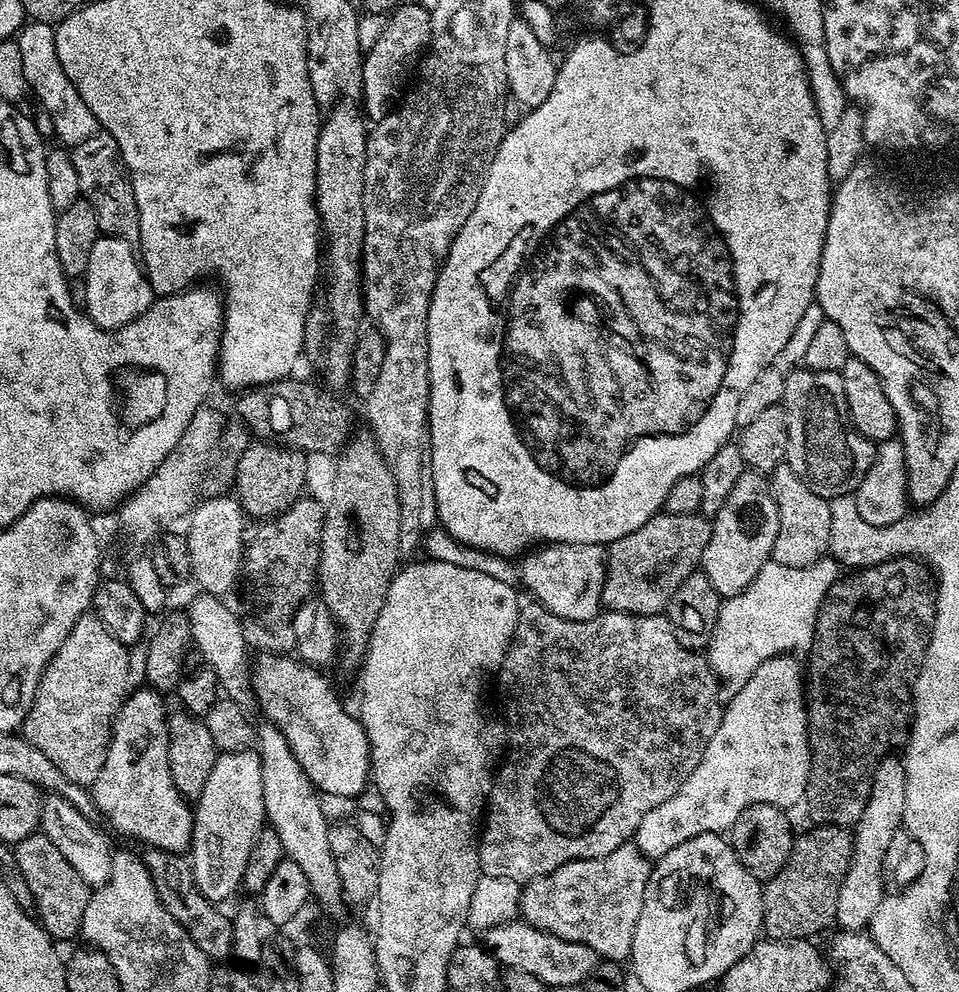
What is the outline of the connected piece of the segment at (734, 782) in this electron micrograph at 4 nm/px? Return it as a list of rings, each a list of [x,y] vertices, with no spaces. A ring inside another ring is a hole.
[[[792,654],[783,656],[775,656],[766,662],[762,662],[758,666],[758,670],[754,670],[754,674],[746,682],[746,686],[742,686],[742,690],[731,693],[729,702],[720,713],[720,721],[714,730],[714,734],[710,738],[710,742],[706,746],[706,750],[702,754],[702,758],[698,762],[698,766],[694,766],[694,770],[690,774],[690,778],[686,778],[686,782],[682,782],[682,786],[672,795],[669,800],[662,802],[662,806],[654,806],[654,810],[650,810],[650,814],[646,814],[646,818],[642,818],[642,822],[636,827],[636,835],[634,843],[639,848],[641,854],[649,858],[659,858],[664,856],[670,850],[674,850],[674,846],[678,846],[682,842],[686,842],[690,838],[694,838],[698,834],[706,832],[727,833],[731,829],[732,824],[738,818],[738,814],[742,814],[742,810],[746,810],[755,804],[773,804],[779,808],[791,809],[791,804],[796,804],[805,799],[808,790],[808,775],[810,774],[810,766],[812,765],[812,751],[808,745],[808,709],[806,707],[806,672],[796,661],[797,657]]]

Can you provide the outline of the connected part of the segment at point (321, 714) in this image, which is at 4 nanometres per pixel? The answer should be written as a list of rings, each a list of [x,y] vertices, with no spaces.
[[[280,654],[265,656],[268,657],[253,672],[252,669],[250,672],[250,683],[255,699],[258,701],[258,708],[260,704],[261,710],[268,715],[265,716],[267,723],[273,724],[284,735],[286,742],[290,742],[290,750],[294,750],[294,758],[298,758],[298,766],[306,770],[306,778],[310,778],[317,792],[325,797],[356,796],[364,787],[369,787],[372,759],[364,727],[353,713],[351,716],[344,709],[344,704],[336,697],[335,690],[320,674],[321,669],[303,662],[297,663],[295,659],[288,660],[292,658],[285,658]]]

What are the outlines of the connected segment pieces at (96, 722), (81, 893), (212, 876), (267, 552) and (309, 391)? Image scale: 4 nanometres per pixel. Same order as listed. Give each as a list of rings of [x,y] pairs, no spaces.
[[[85,614],[74,622],[70,634],[66,634],[66,642],[62,642],[52,661],[44,668],[30,714],[24,719],[22,735],[25,740],[38,746],[38,750],[42,750],[42,754],[46,754],[46,758],[50,758],[50,762],[54,762],[54,766],[70,778],[70,782],[91,786],[98,774],[102,774],[108,743],[112,741],[112,723],[129,691],[128,652],[126,645],[118,642],[118,638],[106,630],[95,614]]]
[[[33,834],[18,841],[14,846],[14,863],[22,878],[26,878],[30,894],[34,894],[35,915],[48,935],[56,942],[77,939],[80,936],[82,914],[86,914],[86,902],[90,895],[90,886],[78,875],[78,870],[66,862],[58,846],[54,846],[54,842],[50,842],[50,838],[43,834]]]
[[[252,750],[220,752],[214,762],[214,770],[210,770],[210,778],[206,778],[206,786],[202,794],[195,797],[192,818],[190,859],[194,870],[194,882],[207,900],[224,902],[220,900],[228,900],[236,891],[238,893],[241,891],[246,874],[246,862],[250,859],[250,850],[254,850],[254,842],[265,826],[262,766],[259,756]]]
[[[301,498],[285,512],[261,523],[256,537],[247,541],[242,568],[246,580],[248,576],[248,609],[242,612],[242,623],[244,643],[249,649],[268,648],[264,650],[288,654],[297,647],[298,632],[296,636],[292,619],[318,584],[324,510],[321,501]]]
[[[285,378],[283,380],[275,380],[274,383],[261,386],[258,388],[247,389],[243,393],[244,396],[236,404],[236,412],[253,428],[256,432],[264,432],[269,428],[276,436],[284,436],[288,432],[287,443],[291,447],[299,448],[305,453],[314,451],[324,451],[326,454],[335,457],[348,444],[354,435],[354,427],[356,416],[343,404],[340,400],[335,400],[323,387],[310,388],[307,383],[300,383],[296,380]]]

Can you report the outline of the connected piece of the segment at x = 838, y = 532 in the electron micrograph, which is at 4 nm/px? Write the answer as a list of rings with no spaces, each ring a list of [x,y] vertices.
[[[855,495],[833,496],[828,500],[830,506],[830,542],[828,550],[831,559],[847,566],[850,570],[873,568],[897,556],[927,557],[930,550],[930,525],[932,519],[927,510],[909,514],[904,519],[894,522],[891,529],[870,526],[862,514],[858,514]]]

